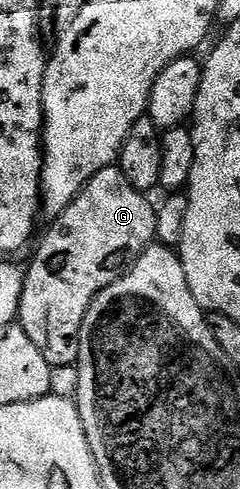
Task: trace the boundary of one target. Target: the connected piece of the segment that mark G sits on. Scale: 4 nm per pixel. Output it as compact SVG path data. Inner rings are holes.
M117 166L103 168L97 173L88 184L81 190L81 194L72 202L71 205L64 210L60 216L54 217L50 221L51 229L42 236L38 241L37 247L34 249L35 257L31 260L31 265L26 265L25 275L23 278L23 293L21 294L21 306L19 307L19 318L17 321L18 327L25 330L25 334L29 334L29 338L33 338L34 344L37 345L37 350L41 350L41 354L45 354L45 362L49 362L52 368L60 368L61 366L69 366L75 364L79 359L79 331L85 322L85 314L89 310L89 306L97 298L97 294L104 292L107 287L113 282L117 282L123 276L124 272L134 264L135 259L151 247L155 240L155 213L156 205L150 204L148 197L144 193L139 192L133 186L133 182L129 182L129 178L125 178L125 174Z

